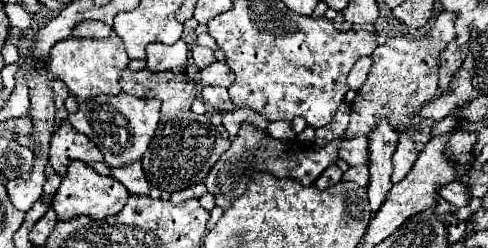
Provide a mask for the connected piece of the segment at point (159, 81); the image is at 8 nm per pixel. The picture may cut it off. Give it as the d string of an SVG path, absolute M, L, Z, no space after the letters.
M129 68L121 74L119 84L123 92L133 96L157 96L161 100L159 130L151 140L149 150L141 158L145 176L151 186L167 192L177 192L193 184L201 184L217 158L229 148L229 140L221 136L217 126L207 116L199 116L191 110L191 102L197 96L197 86L187 74L173 72L131 72Z

